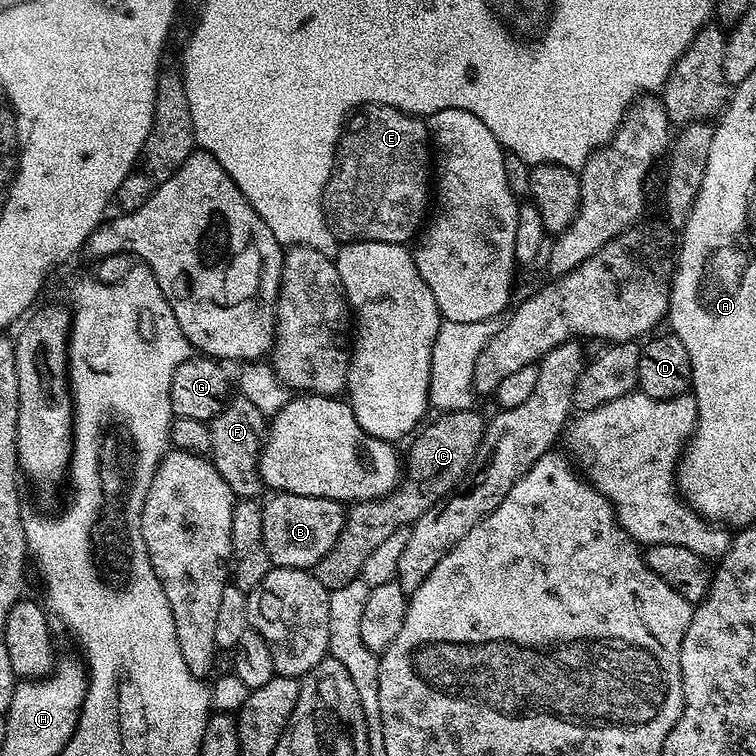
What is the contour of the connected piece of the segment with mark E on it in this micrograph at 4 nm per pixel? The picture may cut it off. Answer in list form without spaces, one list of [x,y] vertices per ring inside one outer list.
[[[385,104],[363,105],[347,121],[338,141],[332,177],[324,187],[324,221],[337,237],[348,242],[365,240],[407,245],[408,240],[417,239],[425,223],[424,207],[427,204],[429,207],[430,137],[427,123],[421,117]]]

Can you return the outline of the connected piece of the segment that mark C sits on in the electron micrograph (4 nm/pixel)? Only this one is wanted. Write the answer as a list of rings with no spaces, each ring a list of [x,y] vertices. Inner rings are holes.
[[[467,408],[457,412],[441,412],[435,418],[437,420],[429,419],[419,429],[415,437],[417,440],[409,446],[408,456],[406,452],[406,471],[396,489],[380,500],[361,500],[347,509],[344,529],[342,534],[338,534],[338,542],[326,554],[326,558],[316,563],[314,569],[318,582],[322,582],[322,586],[329,592],[361,579],[366,558],[390,534],[415,524],[418,518],[422,518],[422,514],[426,514],[426,510],[430,510],[430,506],[437,504],[464,479],[484,437],[485,417]]]

